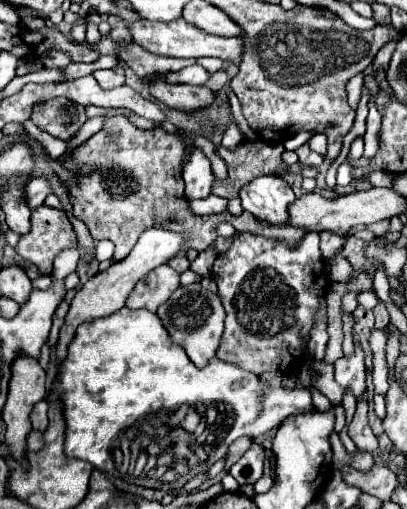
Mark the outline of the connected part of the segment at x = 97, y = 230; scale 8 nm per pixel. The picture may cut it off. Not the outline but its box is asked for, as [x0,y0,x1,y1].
[65,115,305,260]

